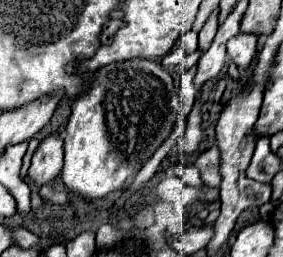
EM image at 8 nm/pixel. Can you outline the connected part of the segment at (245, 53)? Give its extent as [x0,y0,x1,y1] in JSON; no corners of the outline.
[227,34,257,68]

